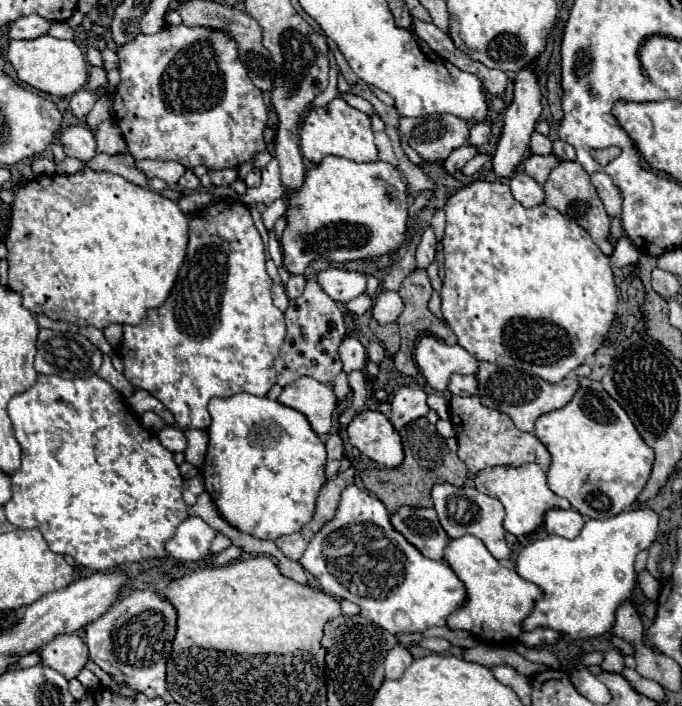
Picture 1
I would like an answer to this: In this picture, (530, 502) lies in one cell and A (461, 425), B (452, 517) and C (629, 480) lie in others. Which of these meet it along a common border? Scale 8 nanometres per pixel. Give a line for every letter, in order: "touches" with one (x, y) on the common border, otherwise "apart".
A: touches (509, 463)
B: touches (497, 499)
C: touches (553, 491)

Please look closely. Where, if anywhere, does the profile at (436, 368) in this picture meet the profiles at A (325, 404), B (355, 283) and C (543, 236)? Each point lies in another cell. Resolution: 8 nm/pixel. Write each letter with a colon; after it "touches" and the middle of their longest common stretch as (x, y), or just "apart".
A: apart
B: apart
C: touches (468, 352)

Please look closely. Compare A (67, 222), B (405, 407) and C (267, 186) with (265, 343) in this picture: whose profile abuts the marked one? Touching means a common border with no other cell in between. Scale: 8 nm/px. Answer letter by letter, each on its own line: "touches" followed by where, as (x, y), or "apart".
A: touches (174, 281)
B: apart
C: touches (243, 202)

